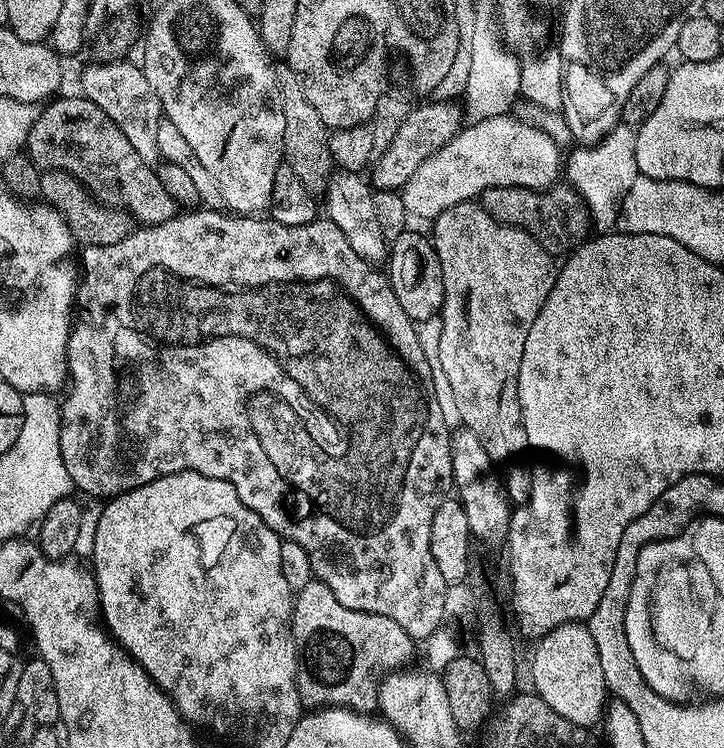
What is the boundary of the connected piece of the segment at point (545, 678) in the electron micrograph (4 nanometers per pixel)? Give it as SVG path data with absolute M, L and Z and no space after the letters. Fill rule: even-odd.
M587 623L563 624L535 641L536 649L532 652L532 688L531 691L550 708L554 714L574 722L581 730L591 729L591 724L601 723L606 707L606 685L602 674L602 664L598 662L598 648L590 634Z

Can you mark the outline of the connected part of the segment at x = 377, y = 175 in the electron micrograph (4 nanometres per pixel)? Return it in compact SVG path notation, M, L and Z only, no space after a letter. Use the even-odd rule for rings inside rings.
M439 98L429 100L432 100L429 104L409 107L402 127L398 134L394 134L394 142L390 142L390 146L386 146L386 150L375 157L370 168L370 183L375 191L403 189L404 184L410 182L414 170L418 170L418 166L422 166L430 154L442 150L442 146L446 146L446 142L450 142L450 138L454 138L465 127L465 109L459 103Z

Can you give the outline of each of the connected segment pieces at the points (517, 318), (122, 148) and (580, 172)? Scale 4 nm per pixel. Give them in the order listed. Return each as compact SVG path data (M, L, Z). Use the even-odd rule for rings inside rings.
M465 202L450 206L450 210L442 210L442 214L434 217L431 224L430 239L438 254L438 262L442 266L442 278L444 279L444 307L441 308L439 314L442 320L442 338L437 356L442 364L442 375L445 375L447 381L450 382L451 393L454 394L454 406L461 415L461 425L474 430L474 434L478 434L478 442L482 442L482 446L486 448L486 454L490 454L492 461L497 465L504 464L507 460L522 455L528 448L526 430L520 426L523 425L524 419L520 413L520 399L518 398L518 370L522 366L522 350L526 350L526 334L530 334L530 326L534 326L534 318L538 318L542 306L546 306L546 298L550 298L550 290L556 285L558 268L557 265L552 265L553 257L550 253L529 232L523 232L520 228L511 228L509 224L501 224L485 208L480 207L479 203ZM508 420L510 423L516 424L516 429L512 432L512 441L509 444Z
M83 94L75 95L61 95L45 103L39 109L41 110L40 117L37 120L35 117L31 121L28 129L26 155L33 165L41 170L53 168L70 173L75 180L79 180L88 189L88 195L93 200L109 206L119 206L133 221L137 220L135 222L137 225L161 224L177 216L178 205L174 202L174 198L170 198L170 194L166 194L162 182L158 182L155 167L137 154L134 146L126 142L126 134L118 130L115 122L97 104L87 100Z
M622 122L613 131L608 132L599 143L580 144L570 151L572 152L569 158L567 155L564 166L567 181L583 197L593 227L595 229L597 227L596 230L600 232L611 231L619 221L620 206L640 173L637 164L635 129Z

